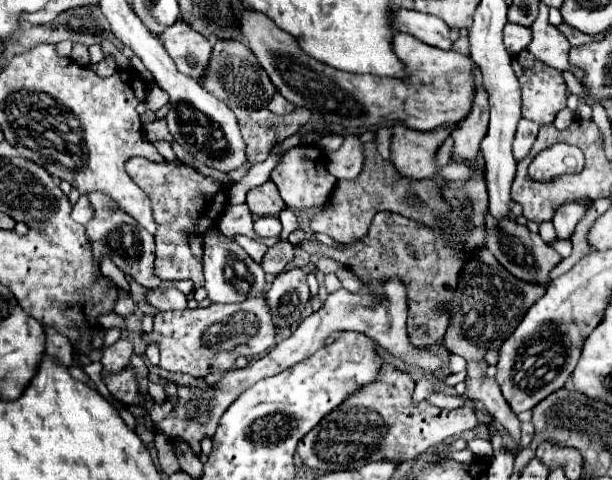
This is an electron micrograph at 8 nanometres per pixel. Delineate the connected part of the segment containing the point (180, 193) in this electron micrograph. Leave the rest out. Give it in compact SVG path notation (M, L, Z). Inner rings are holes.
M133 157L125 163L129 177L147 193L153 205L153 217L157 223L155 233L155 275L163 281L177 281L177 279L191 279L195 289L203 285L203 263L195 259L189 251L187 235L206 233L213 223L217 225L219 215L227 207L227 193L221 185L213 179L197 173L193 167L185 163L153 163L145 157ZM187 229L187 231L183 231Z

